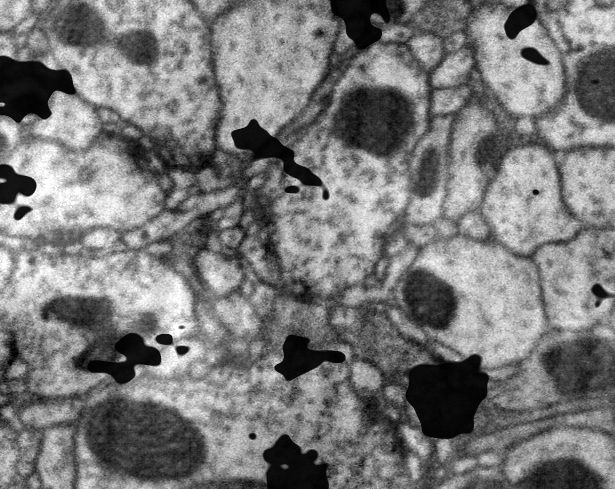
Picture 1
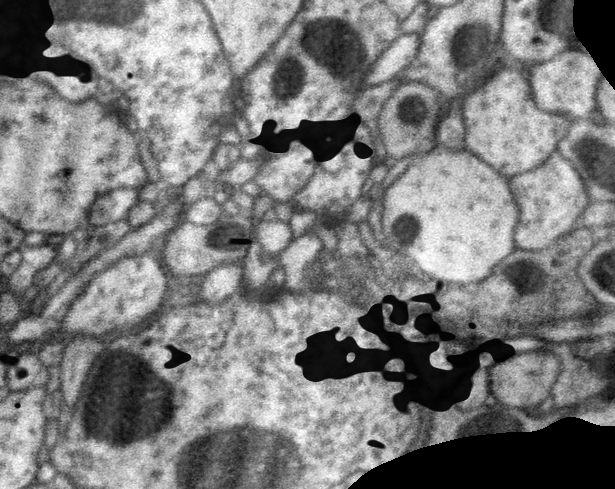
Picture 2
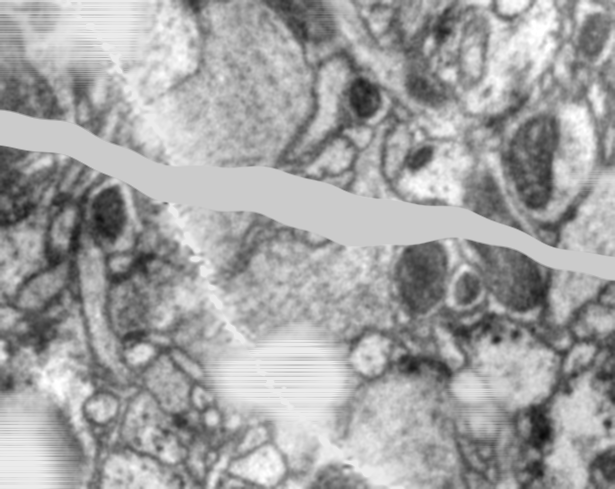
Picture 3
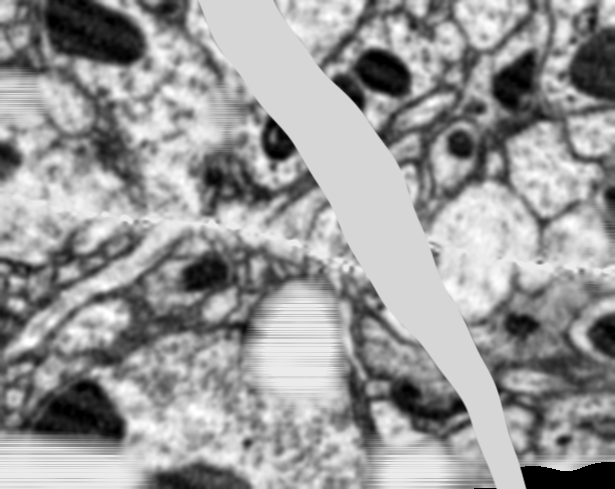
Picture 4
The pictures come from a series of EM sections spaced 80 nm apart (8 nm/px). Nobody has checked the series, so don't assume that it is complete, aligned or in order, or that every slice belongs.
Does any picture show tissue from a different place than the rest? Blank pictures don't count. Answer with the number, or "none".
3

